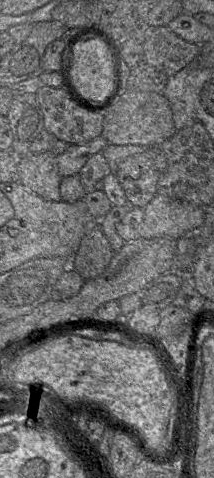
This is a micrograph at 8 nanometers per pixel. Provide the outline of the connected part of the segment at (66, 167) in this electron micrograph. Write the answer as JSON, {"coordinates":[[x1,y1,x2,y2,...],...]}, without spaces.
{"coordinates":[[99,137,84,144,69,145,62,154,56,155,56,164,62,177,79,175,86,162,95,154,102,153,108,142]]}

